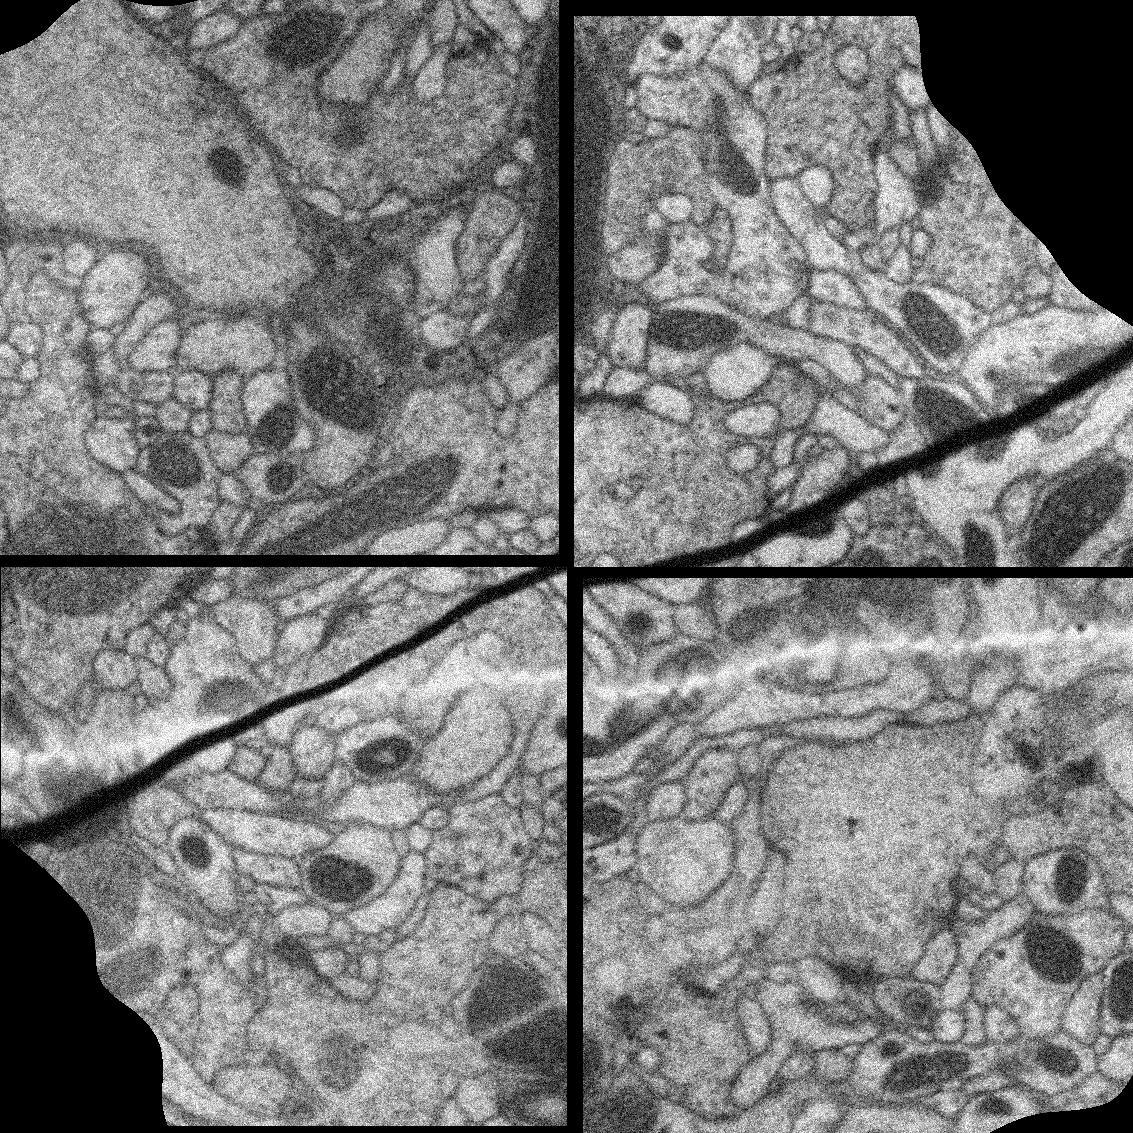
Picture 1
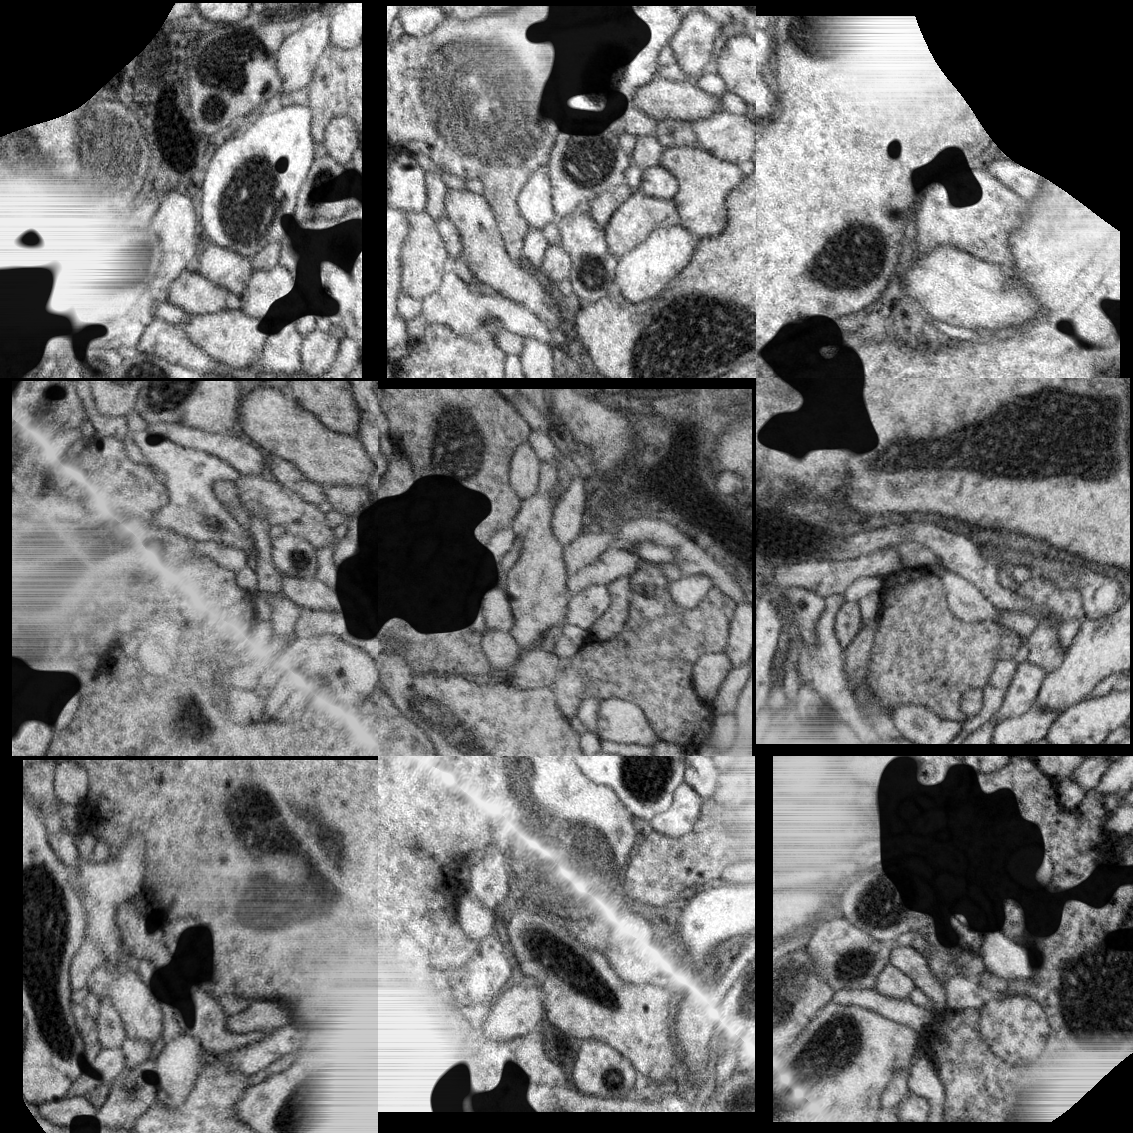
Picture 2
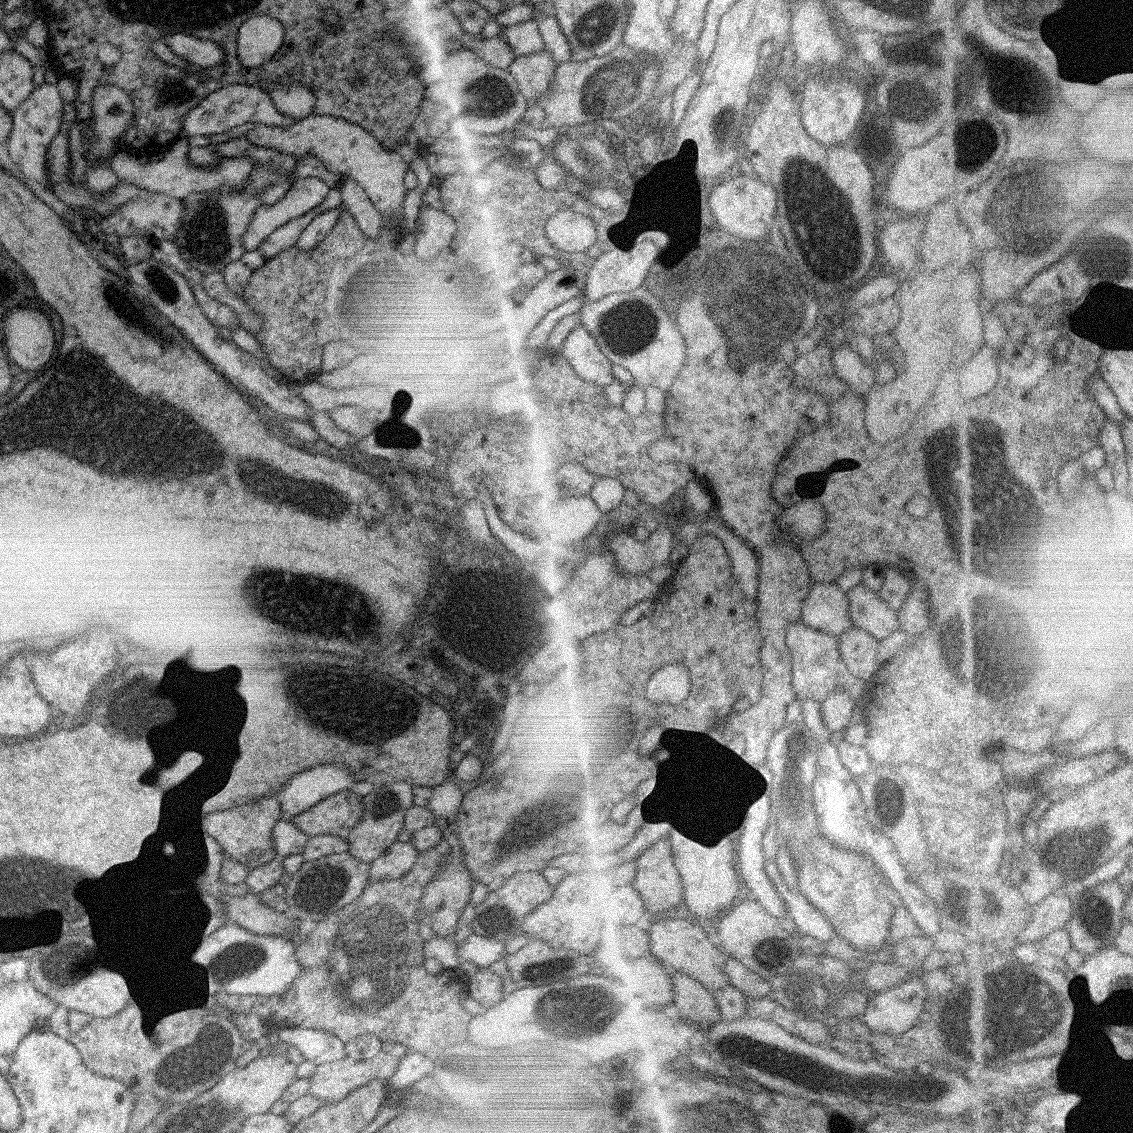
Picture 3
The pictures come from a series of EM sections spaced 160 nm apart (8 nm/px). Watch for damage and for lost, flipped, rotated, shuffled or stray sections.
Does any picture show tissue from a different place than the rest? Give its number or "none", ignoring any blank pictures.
none

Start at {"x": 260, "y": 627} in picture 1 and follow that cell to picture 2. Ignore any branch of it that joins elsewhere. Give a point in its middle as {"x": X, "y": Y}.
{"x": 422, "y": 259}

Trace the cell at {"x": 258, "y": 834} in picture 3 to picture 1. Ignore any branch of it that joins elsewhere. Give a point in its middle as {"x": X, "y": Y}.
{"x": 247, "y": 345}

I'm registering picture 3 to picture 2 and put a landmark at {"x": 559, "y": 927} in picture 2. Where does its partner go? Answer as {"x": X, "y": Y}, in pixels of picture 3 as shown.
{"x": 796, "y": 237}

